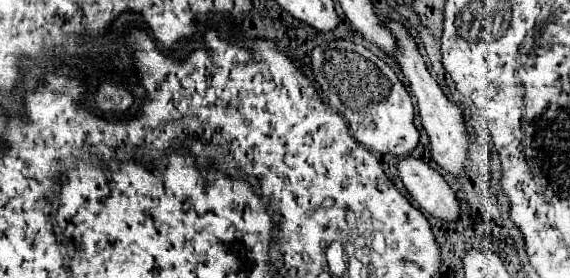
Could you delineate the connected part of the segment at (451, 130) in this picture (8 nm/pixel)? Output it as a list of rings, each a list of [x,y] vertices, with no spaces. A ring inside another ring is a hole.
[[[389,19],[387,23],[387,29],[391,31],[391,35],[397,39],[397,57],[395,61],[399,63],[405,79],[409,81],[411,85],[411,91],[413,95],[417,97],[417,107],[419,107],[419,115],[421,115],[421,121],[423,121],[423,127],[429,135],[429,141],[431,141],[431,157],[433,161],[437,161],[445,171],[449,171],[451,175],[459,175],[463,169],[465,169],[465,153],[467,153],[467,145],[469,145],[469,139],[467,139],[467,129],[465,129],[465,123],[463,123],[463,111],[459,109],[459,105],[453,105],[445,93],[441,91],[441,87],[437,85],[437,81],[431,77],[431,73],[427,71],[425,67],[425,61],[417,49],[417,43],[415,39],[409,35],[409,29],[395,21],[395,19]]]

